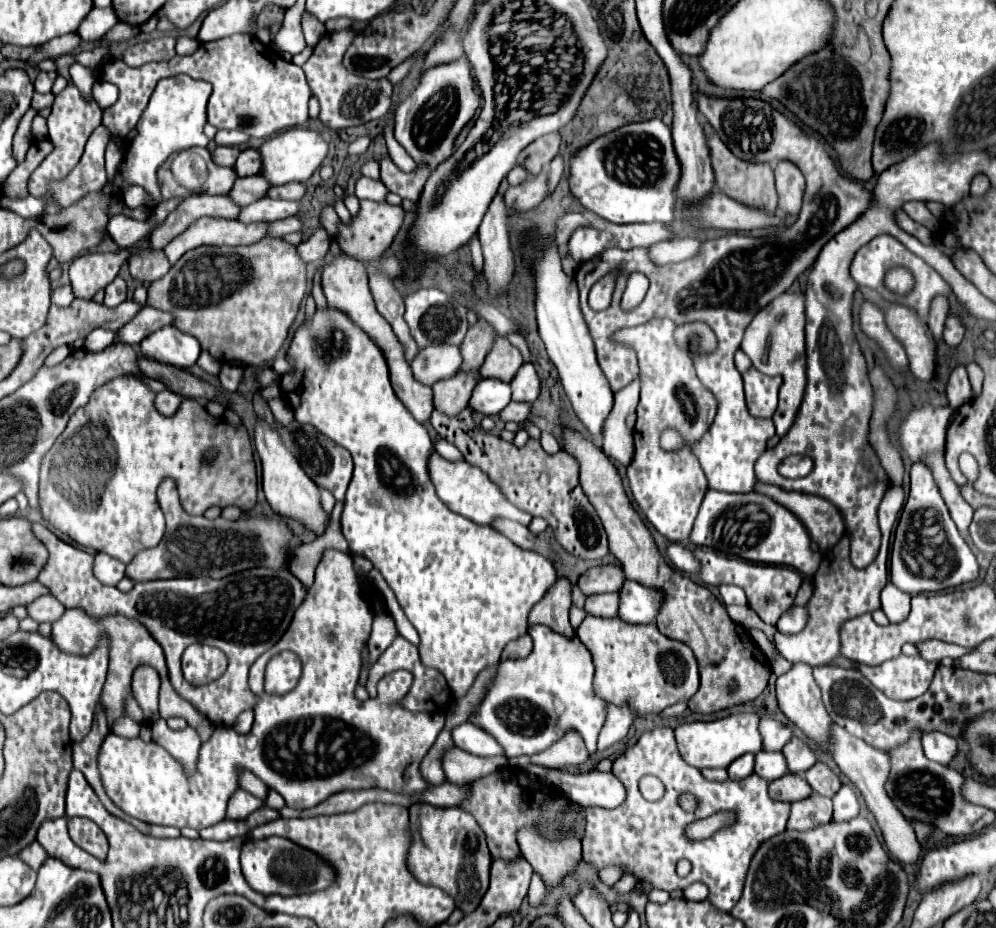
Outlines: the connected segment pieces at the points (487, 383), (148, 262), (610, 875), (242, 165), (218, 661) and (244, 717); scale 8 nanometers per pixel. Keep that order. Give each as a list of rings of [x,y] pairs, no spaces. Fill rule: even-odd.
[[[482,378],[476,386],[476,392],[472,392],[472,400],[468,402],[468,406],[486,416],[496,416],[508,406],[508,402],[512,402],[512,388],[508,382]]]
[[[146,246],[140,254],[132,254],[130,258],[130,274],[142,282],[156,282],[170,270],[168,258],[164,252],[152,252]]]
[[[608,866],[608,868],[604,868],[602,872],[600,872],[600,878],[602,878],[602,882],[604,884],[610,884],[610,886],[614,886],[620,878],[622,878],[624,874],[622,874],[622,868],[620,866]]]
[[[246,148],[240,152],[238,160],[236,160],[236,172],[240,172],[240,176],[252,176],[252,174],[260,174],[262,172],[262,158],[260,152],[256,148]]]
[[[192,644],[182,654],[184,678],[196,686],[216,680],[226,668],[226,656],[218,648]]]
[[[246,710],[246,712],[242,712],[242,714],[236,718],[234,730],[236,730],[238,734],[246,734],[246,732],[252,728],[252,722],[254,722],[254,712],[252,712],[252,710]]]

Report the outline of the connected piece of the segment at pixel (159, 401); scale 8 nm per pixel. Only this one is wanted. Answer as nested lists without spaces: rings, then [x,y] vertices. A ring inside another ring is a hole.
[[[164,390],[164,392],[160,392],[158,398],[156,398],[156,408],[158,408],[162,414],[174,414],[174,412],[180,408],[182,402],[184,402],[182,396],[178,396],[178,394],[172,392],[172,390]]]

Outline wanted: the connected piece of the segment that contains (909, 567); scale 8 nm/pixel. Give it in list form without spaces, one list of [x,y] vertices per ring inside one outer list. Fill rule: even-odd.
[[[922,462],[912,464],[910,482],[912,482],[910,496],[902,510],[902,516],[894,534],[894,550],[890,556],[892,584],[908,594],[922,594],[922,592],[938,592],[938,590],[954,588],[976,580],[978,576],[976,556],[972,554],[970,546],[964,542],[964,538],[956,530],[956,524],[952,524],[950,512],[936,486],[932,470]],[[942,542],[946,542],[946,546],[938,546]]]

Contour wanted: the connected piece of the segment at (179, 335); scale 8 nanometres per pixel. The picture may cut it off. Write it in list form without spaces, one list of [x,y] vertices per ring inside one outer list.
[[[162,328],[140,344],[140,352],[144,352],[144,356],[156,356],[156,360],[164,360],[164,364],[188,368],[196,364],[200,344],[194,336],[184,334],[178,328]]]

